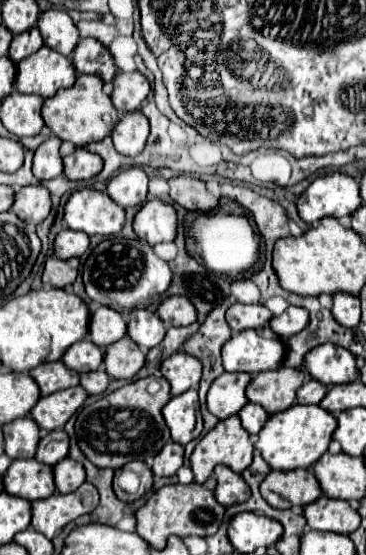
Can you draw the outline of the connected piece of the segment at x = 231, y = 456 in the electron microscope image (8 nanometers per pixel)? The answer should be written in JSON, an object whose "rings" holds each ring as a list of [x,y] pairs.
{"rings":[[[232,415],[208,431],[190,455],[194,481],[204,483],[218,463],[228,465],[234,473],[242,473],[252,463],[252,441],[240,425],[238,415]]]}

